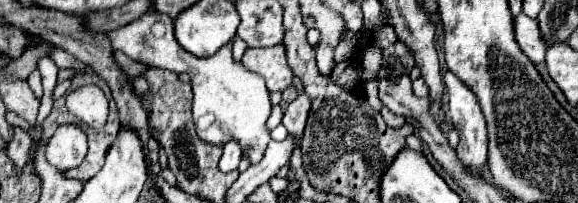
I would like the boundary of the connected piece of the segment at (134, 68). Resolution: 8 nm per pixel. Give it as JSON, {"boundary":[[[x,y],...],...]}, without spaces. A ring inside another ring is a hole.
{"boundary":[[[114,51],[114,59],[116,59],[116,63],[122,67],[122,71],[124,71],[128,77],[140,77],[140,73],[148,71],[148,65],[138,63],[138,61],[132,61],[132,59],[126,57],[124,53]]]}

